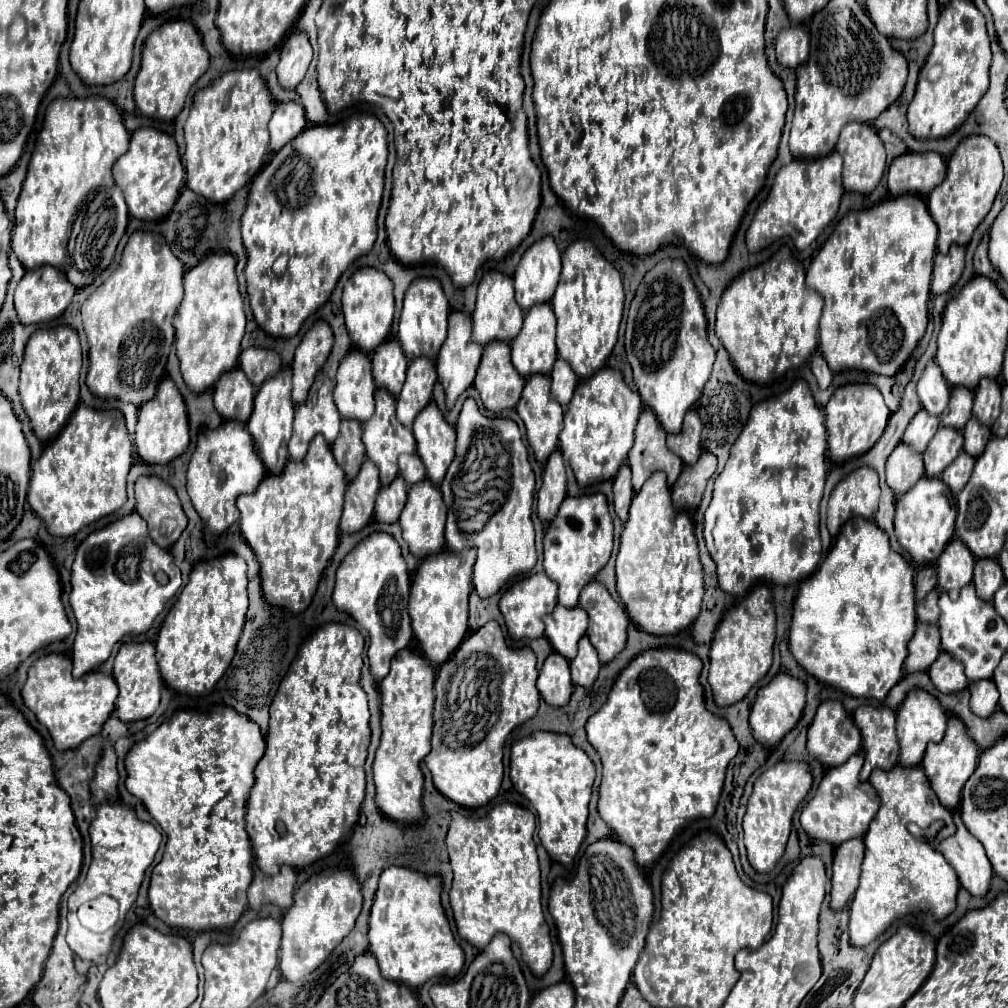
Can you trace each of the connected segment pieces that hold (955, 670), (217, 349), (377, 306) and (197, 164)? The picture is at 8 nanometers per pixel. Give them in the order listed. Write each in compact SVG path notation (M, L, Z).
M947 652L939 654L939 658L935 660L935 664L931 664L927 674L929 674L931 682L935 684L935 688L939 688L939 692L943 692L943 694L961 692L967 686L963 664Z
M225 250L211 252L209 256L199 260L195 268L189 268L185 272L185 298L173 318L173 326L175 326L175 348L181 362L181 374L193 392L203 392L211 388L223 372L229 372L231 368L237 366L241 352L241 338L245 334L245 312L235 276L235 258L229 252Z
M359 268L345 284L343 288L343 316L347 332L355 346L359 346L363 352L373 352L389 334L391 322L393 322L393 282L375 268Z
M255 68L231 70L199 90L185 122L187 186L211 202L225 202L251 182L269 150L267 122L273 108L267 84Z

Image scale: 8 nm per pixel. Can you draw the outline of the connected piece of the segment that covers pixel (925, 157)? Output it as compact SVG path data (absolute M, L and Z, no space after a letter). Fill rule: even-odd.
M905 152L897 156L889 166L889 192L899 194L919 194L927 196L931 188L943 182L947 174L947 164L937 152Z

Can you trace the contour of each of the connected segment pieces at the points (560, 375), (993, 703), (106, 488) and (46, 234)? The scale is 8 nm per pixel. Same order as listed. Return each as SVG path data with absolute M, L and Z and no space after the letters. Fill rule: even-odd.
M557 358L555 364L553 364L553 370L549 374L551 378L551 392L553 396L563 404L567 406L573 392L575 392L575 386L577 386L577 376L575 372L571 370L571 366L563 360L563 358Z
M977 680L969 684L969 692L971 692L971 710L981 716L987 718L997 710L997 700L999 700L999 692L993 680Z
M79 404L63 432L33 464L29 506L53 536L73 536L83 526L119 510L125 504L125 480L133 464L133 444L119 410L95 410Z
M59 96L49 104L43 128L41 128L41 132L37 136L37 142L35 142L35 152L33 152L33 156L29 160L29 166L27 166L27 178L23 182L23 190L21 190L17 208L15 208L15 228L13 228L11 248L13 248L13 252L17 254L17 258L21 260L21 264L25 268L33 270L33 268L39 268L39 266L53 266L59 272L63 272L67 276L67 280L71 280L71 284L75 284L77 288L83 288L83 286L91 284L109 266L109 262L113 260L115 248L117 248L117 244L119 244L119 240L121 240L121 236L127 228L127 222L129 222L129 212L127 212L125 198L119 192L119 188L117 188L117 184L111 176L111 166L123 152L127 152L127 144L129 144L129 132L125 130L123 116L121 116L119 108L111 100L101 98L101 96L89 96L89 98L61 98Z

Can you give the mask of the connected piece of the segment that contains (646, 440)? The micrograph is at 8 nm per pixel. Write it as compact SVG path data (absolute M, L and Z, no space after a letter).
M643 408L637 430L635 444L629 450L629 466L633 470L633 488L639 490L643 482L657 470L667 474L669 486L675 484L683 462L665 446L665 430L661 428L655 412Z

